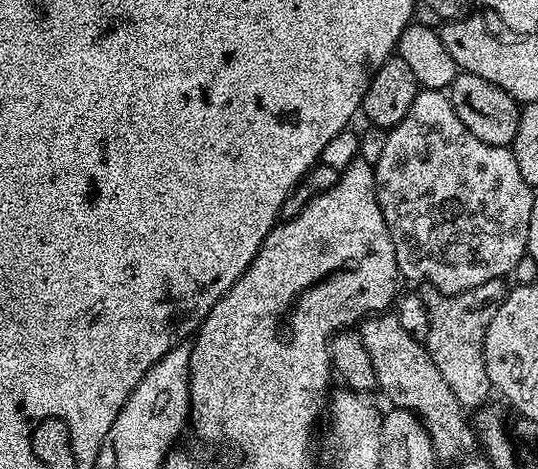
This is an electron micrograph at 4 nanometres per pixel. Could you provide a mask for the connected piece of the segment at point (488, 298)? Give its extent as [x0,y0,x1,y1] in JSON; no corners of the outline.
[420,279,509,411]

